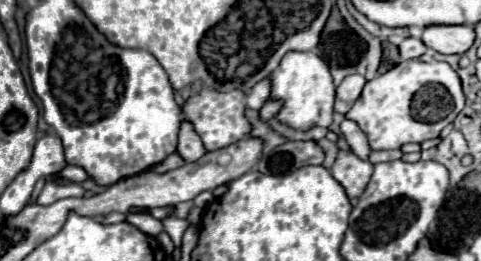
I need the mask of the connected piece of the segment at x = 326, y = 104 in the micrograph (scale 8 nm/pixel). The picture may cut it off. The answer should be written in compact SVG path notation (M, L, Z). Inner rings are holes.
M290 51L284 55L280 65L270 75L270 101L282 101L276 119L296 131L308 131L312 127L330 127L336 85L332 81L328 65L314 51Z

